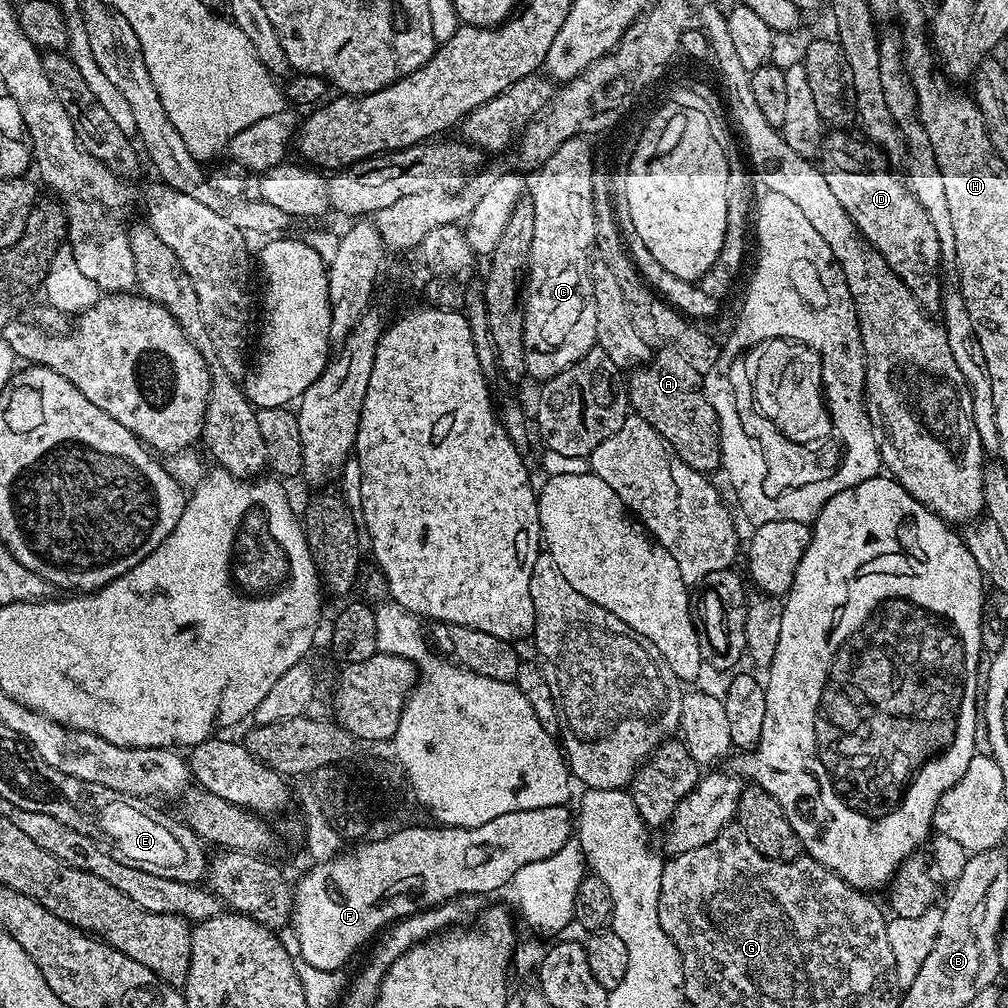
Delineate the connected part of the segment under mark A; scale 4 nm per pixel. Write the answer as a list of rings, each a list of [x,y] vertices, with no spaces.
[[[661,347],[643,366],[627,377],[631,411],[641,416],[694,470],[705,474],[721,467],[720,423],[704,393],[702,373],[675,348]]]

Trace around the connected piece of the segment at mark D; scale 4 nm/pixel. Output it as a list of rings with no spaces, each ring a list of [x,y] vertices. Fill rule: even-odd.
[[[844,130],[833,131],[836,133],[827,137],[822,152],[822,169],[835,197],[859,228],[859,235],[886,258],[890,270],[906,282],[920,305],[929,313],[939,313],[946,284],[939,276],[942,261],[934,222],[930,222],[926,210],[912,195],[907,183],[884,165],[885,157],[875,147],[864,148],[863,139],[855,140],[840,131]]]

